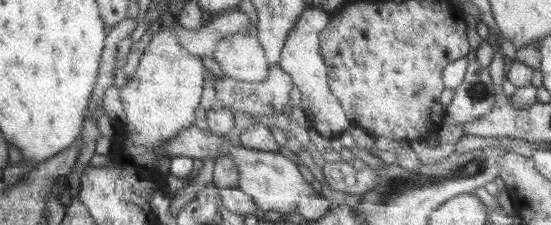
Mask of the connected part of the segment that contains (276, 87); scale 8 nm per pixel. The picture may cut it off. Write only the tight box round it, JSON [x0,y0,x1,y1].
[215,64,294,118]

